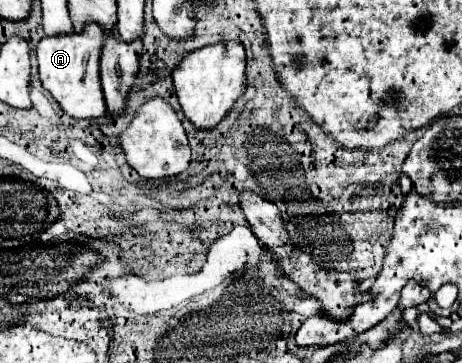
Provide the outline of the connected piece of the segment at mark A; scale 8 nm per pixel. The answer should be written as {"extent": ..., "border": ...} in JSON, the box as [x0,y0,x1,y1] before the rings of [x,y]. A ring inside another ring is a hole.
{"extent":[36,22,106,118],"border":[[[86,22],[82,32],[46,36],[36,46],[40,82],[56,98],[60,108],[72,118],[98,118],[106,110],[98,74],[102,36],[104,30],[100,28],[100,24]]]}

